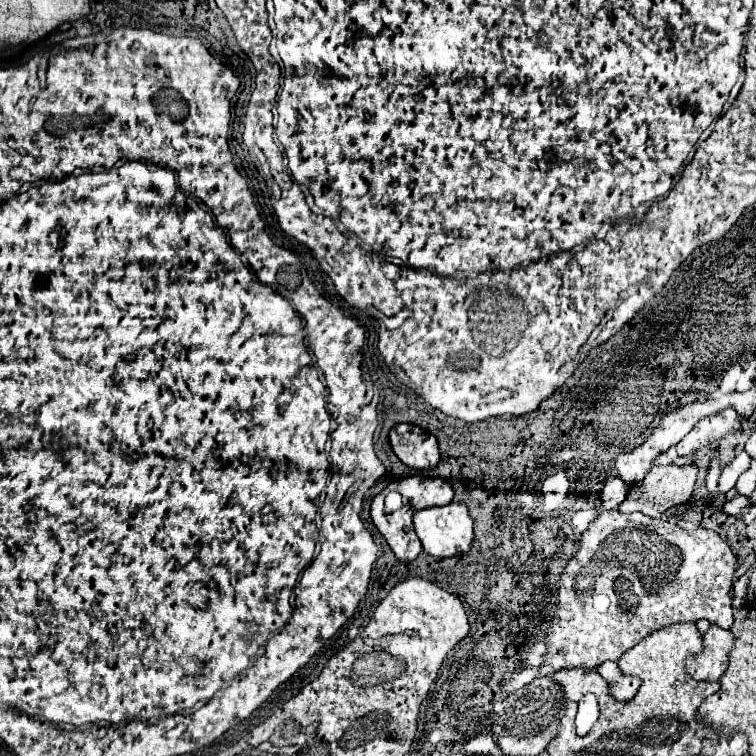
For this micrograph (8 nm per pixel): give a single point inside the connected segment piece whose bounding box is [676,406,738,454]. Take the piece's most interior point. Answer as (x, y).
(717, 425)

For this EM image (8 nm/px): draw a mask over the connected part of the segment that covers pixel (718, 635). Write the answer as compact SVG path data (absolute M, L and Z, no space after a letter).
M710 624L702 636L702 652L686 660L686 672L694 680L720 680L728 668L728 652L732 650L732 632Z

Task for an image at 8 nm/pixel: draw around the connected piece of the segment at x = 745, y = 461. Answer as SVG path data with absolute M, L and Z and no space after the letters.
M740 452L730 464L722 466L722 474L720 474L720 480L718 480L718 492L720 494L726 494L728 490L734 488L738 476L750 466L750 456L746 452Z

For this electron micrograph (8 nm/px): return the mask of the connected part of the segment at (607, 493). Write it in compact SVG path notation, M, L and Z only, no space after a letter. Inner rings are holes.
M612 476L604 482L602 490L600 490L600 508L598 510L612 510L616 508L624 498L626 498L626 492L628 492L628 486L624 480L620 480L618 476Z

